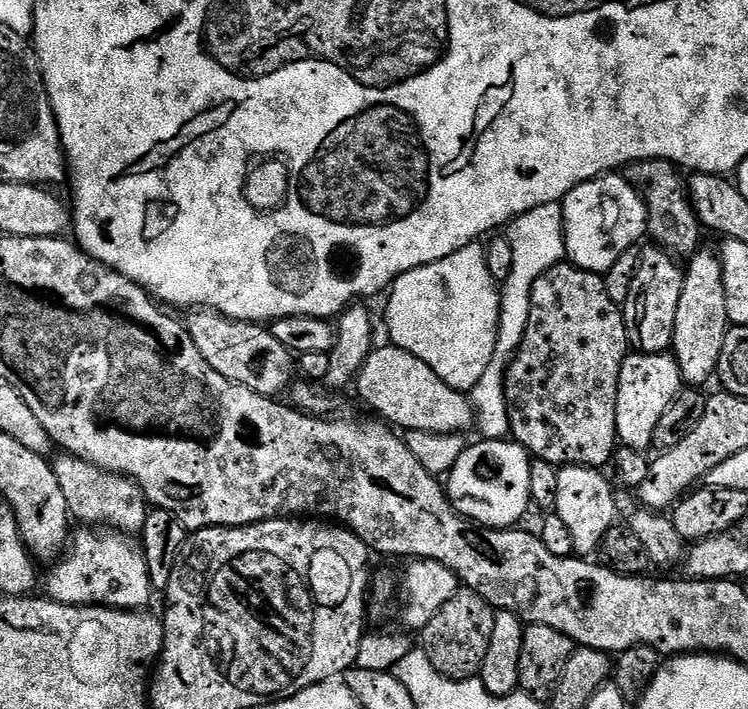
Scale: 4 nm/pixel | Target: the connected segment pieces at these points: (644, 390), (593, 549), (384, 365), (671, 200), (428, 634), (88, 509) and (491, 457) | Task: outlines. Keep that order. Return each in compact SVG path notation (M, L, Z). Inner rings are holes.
M659 352L625 356L618 382L616 407L616 435L619 443L623 447L647 453L652 448L654 426L658 426L662 414L666 414L681 391L680 367L675 355Z
M565 465L558 470L557 501L555 515L570 528L575 555L580 558L591 557L597 553L605 535L615 525L618 500L613 496L609 482L599 469Z
M395 346L387 347L373 347L354 381L354 388L381 421L397 429L404 428L405 433L429 432L435 436L464 434L473 427L472 402L461 389L442 382L422 358L414 358L414 354Z
M635 160L633 164L624 165L622 175L639 192L640 197L644 200L644 205L648 207L647 235L653 236L656 239L653 241L673 257L691 258L701 247L700 232L702 233L702 225L692 208L692 201L688 198L688 186L681 169L668 160Z
M461 590L446 602L430 618L430 622L422 629L424 644L422 650L426 658L446 678L451 680L471 680L479 677L480 668L484 664L486 654L490 650L490 634L494 634L494 618L496 612L478 594Z
M60 454L51 467L62 486L68 515L73 521L81 520L79 523L84 526L103 526L120 534L143 533L144 524L150 519L150 505L143 490L127 476L108 472L71 454Z
M511 439L485 440L480 444L469 443L462 458L454 462L446 477L446 495L459 516L472 521L473 525L497 530L508 530L530 509L530 454L521 444Z

